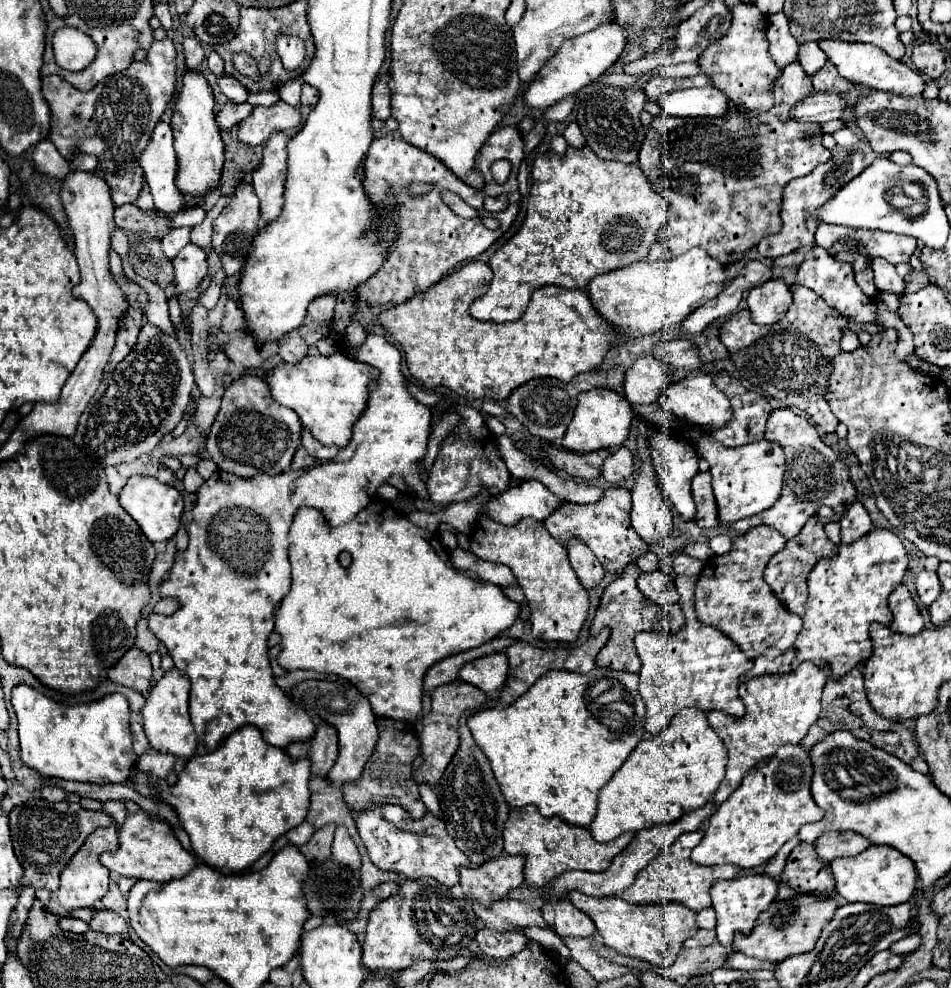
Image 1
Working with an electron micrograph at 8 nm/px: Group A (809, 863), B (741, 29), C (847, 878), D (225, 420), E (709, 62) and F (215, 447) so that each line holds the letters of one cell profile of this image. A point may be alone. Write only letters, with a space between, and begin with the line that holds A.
A
B E
C
D F

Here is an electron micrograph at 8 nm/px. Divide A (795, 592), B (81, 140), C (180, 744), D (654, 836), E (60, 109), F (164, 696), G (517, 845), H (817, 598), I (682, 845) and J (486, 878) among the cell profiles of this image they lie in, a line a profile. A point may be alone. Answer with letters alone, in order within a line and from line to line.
A
B E
C F
D
G
H
I
J

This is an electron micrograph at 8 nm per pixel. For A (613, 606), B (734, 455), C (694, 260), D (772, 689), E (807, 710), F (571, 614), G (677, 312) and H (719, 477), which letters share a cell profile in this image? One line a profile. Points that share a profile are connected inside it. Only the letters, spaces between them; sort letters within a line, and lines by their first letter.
A
B H
C G
D E
F

